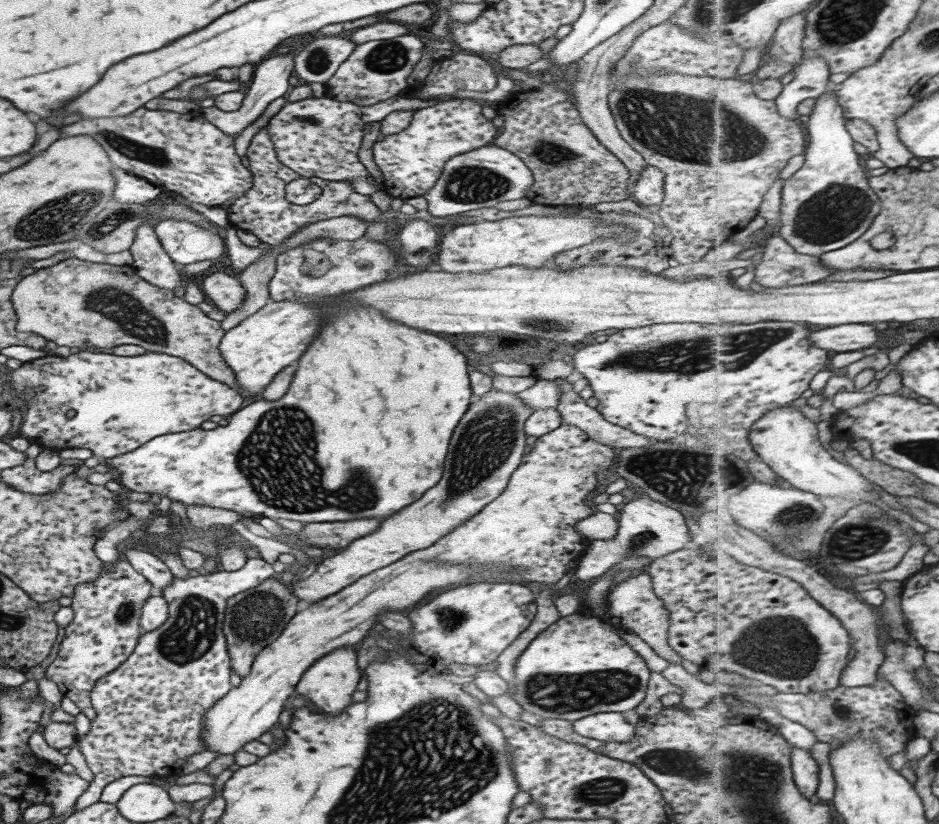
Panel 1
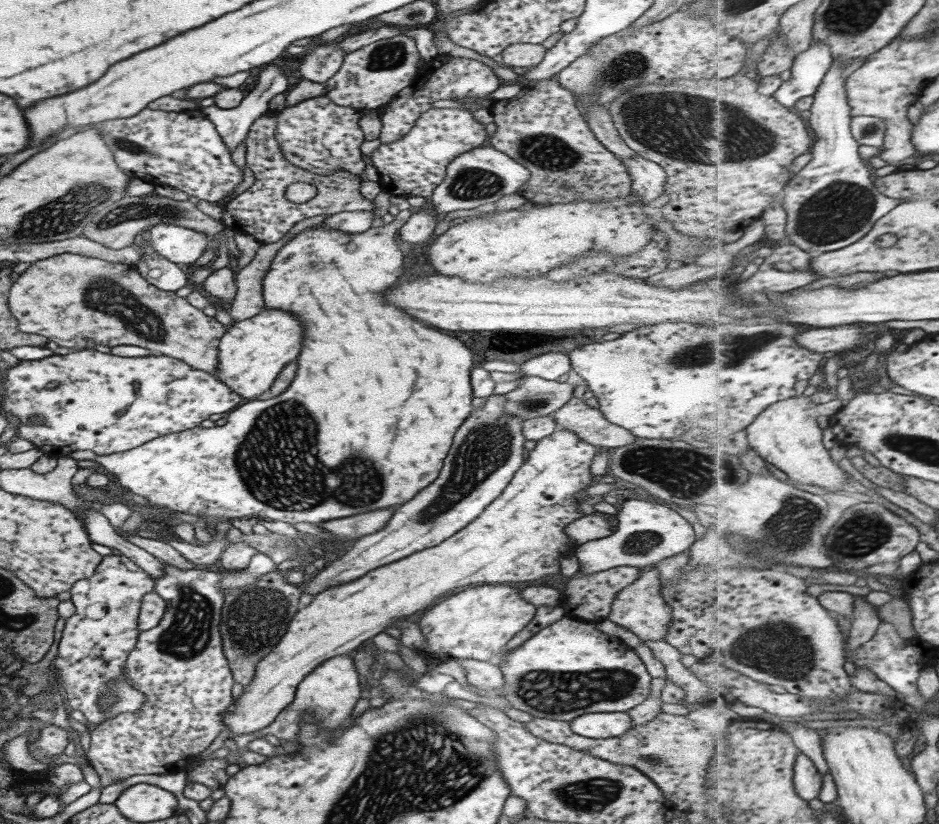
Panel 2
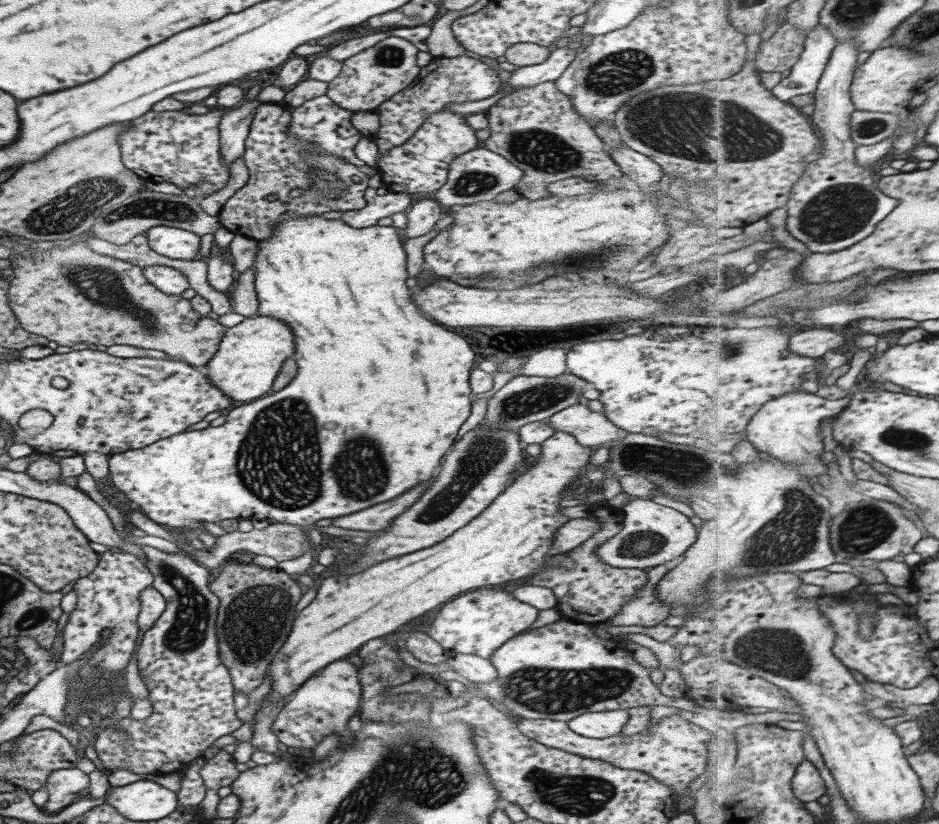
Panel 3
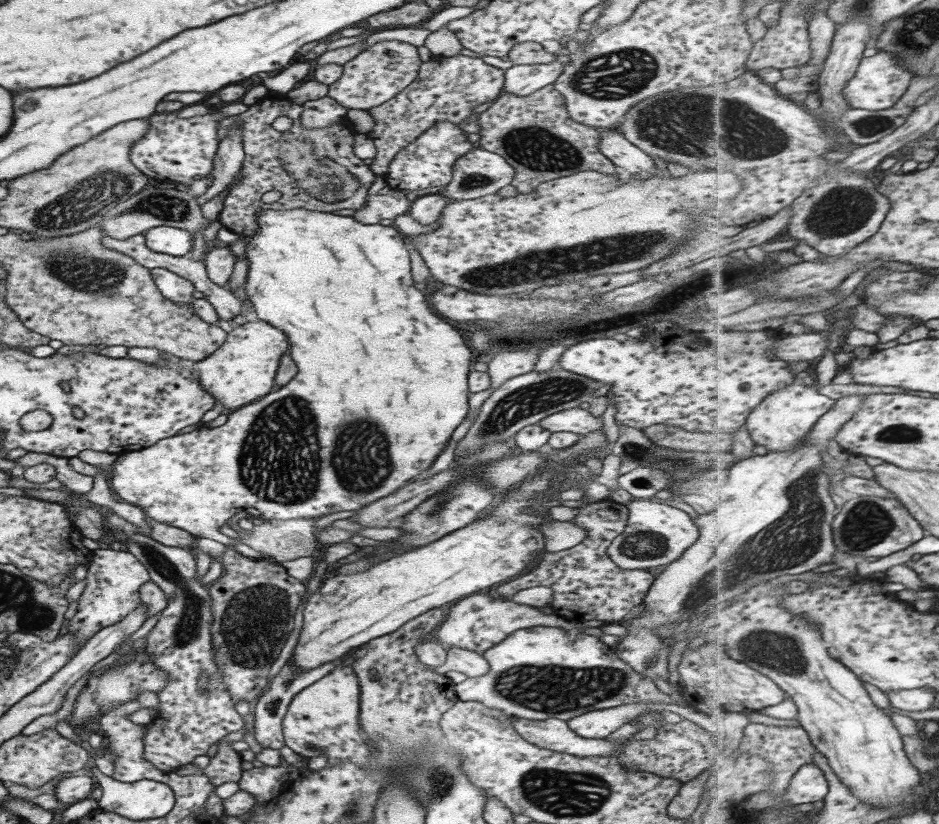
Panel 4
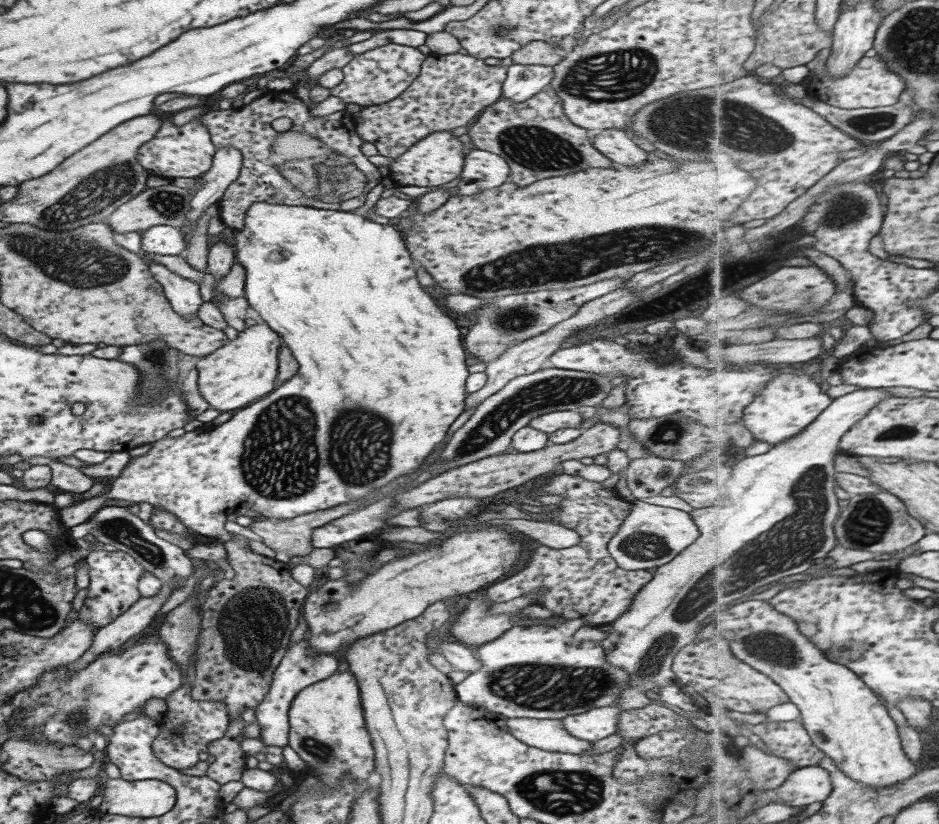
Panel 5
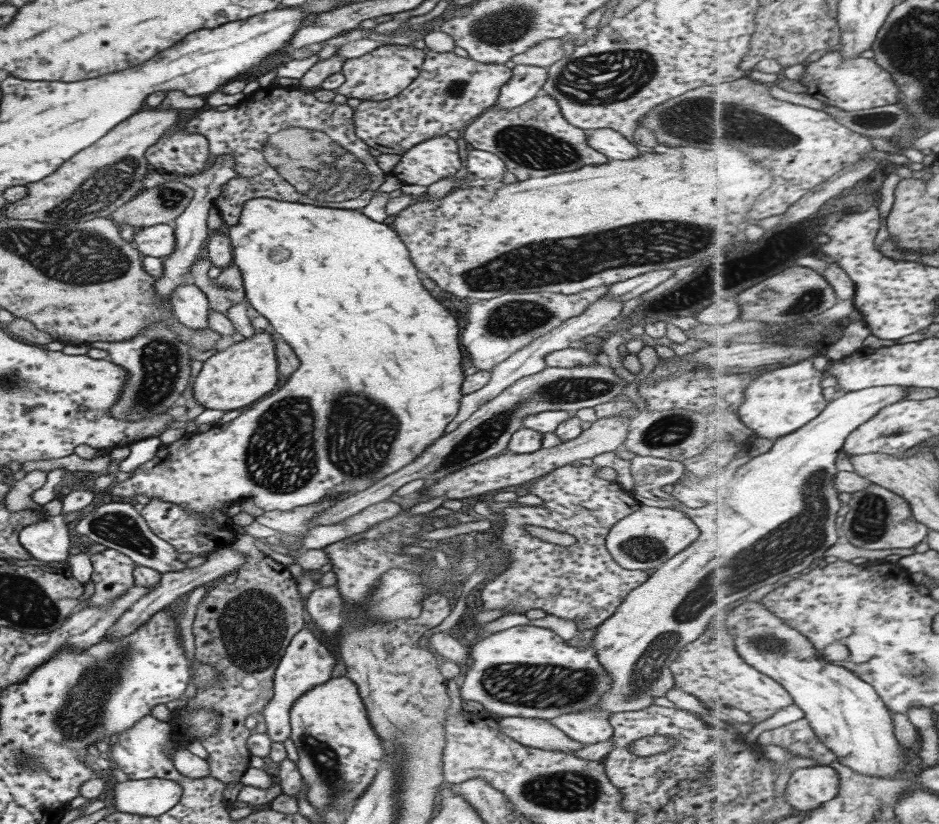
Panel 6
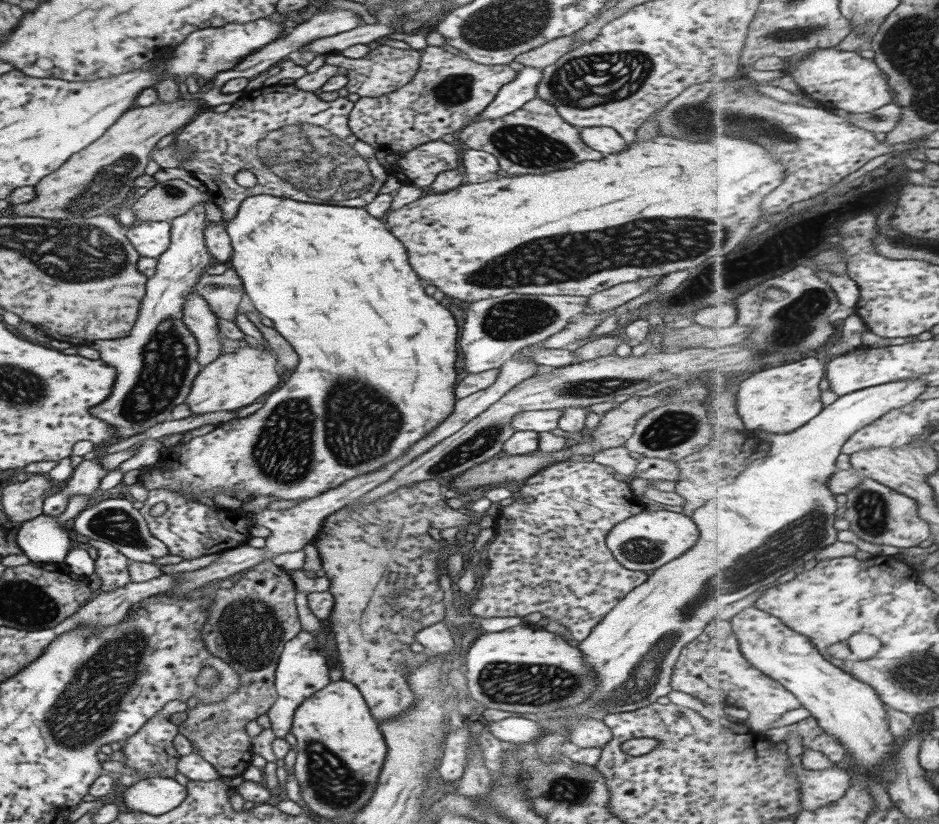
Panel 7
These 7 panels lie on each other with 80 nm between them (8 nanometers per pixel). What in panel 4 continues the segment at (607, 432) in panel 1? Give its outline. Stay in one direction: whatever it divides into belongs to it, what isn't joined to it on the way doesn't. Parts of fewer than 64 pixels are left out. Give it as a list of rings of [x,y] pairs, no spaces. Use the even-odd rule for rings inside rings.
[[[580,407],[555,412],[536,423],[551,433],[574,432],[579,437],[597,429],[602,430],[600,417],[593,417]]]

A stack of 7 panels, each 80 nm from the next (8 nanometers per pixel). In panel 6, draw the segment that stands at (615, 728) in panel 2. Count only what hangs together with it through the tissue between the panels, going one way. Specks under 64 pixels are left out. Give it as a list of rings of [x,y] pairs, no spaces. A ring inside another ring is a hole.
[[[597,708],[579,713],[567,713],[552,718],[550,723],[564,732],[571,740],[584,745],[603,742],[612,736],[609,712]]]

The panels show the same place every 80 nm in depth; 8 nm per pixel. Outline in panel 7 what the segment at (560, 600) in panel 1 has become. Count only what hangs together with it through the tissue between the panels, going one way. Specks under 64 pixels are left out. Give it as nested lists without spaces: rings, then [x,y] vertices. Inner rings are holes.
[[[663,508],[659,511],[644,509],[615,526],[605,537],[606,547],[613,559],[626,570],[650,573],[687,552],[698,539],[696,524],[686,510]]]

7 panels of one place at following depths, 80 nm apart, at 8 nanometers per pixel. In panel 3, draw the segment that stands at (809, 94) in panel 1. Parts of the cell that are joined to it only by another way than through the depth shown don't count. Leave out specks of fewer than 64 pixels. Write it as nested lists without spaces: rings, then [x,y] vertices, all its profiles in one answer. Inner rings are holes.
[[[819,23],[811,32],[808,32],[806,49],[803,51],[801,58],[792,68],[791,73],[782,80],[781,84],[777,85],[777,88],[772,90],[773,94],[779,100],[789,103],[795,96],[816,93],[827,63],[837,45],[838,40],[835,38],[833,31],[829,30],[824,24]]]

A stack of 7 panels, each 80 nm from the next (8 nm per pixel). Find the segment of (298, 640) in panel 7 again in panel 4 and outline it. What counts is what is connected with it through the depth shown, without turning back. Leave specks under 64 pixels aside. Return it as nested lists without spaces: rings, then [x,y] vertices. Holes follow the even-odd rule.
[[[287,661],[279,672],[271,679],[268,688],[269,690],[254,702],[253,728],[254,738],[257,741],[257,744],[260,744],[263,749],[272,748],[279,750],[279,748],[284,745],[281,721],[291,699],[293,699],[293,696],[295,696],[297,692],[300,692],[306,686],[313,684],[313,682],[317,682],[317,680],[323,678],[323,676],[327,676],[333,668],[335,668],[335,662],[331,661],[324,662],[317,666],[317,668],[298,671],[290,665],[289,661]]]

